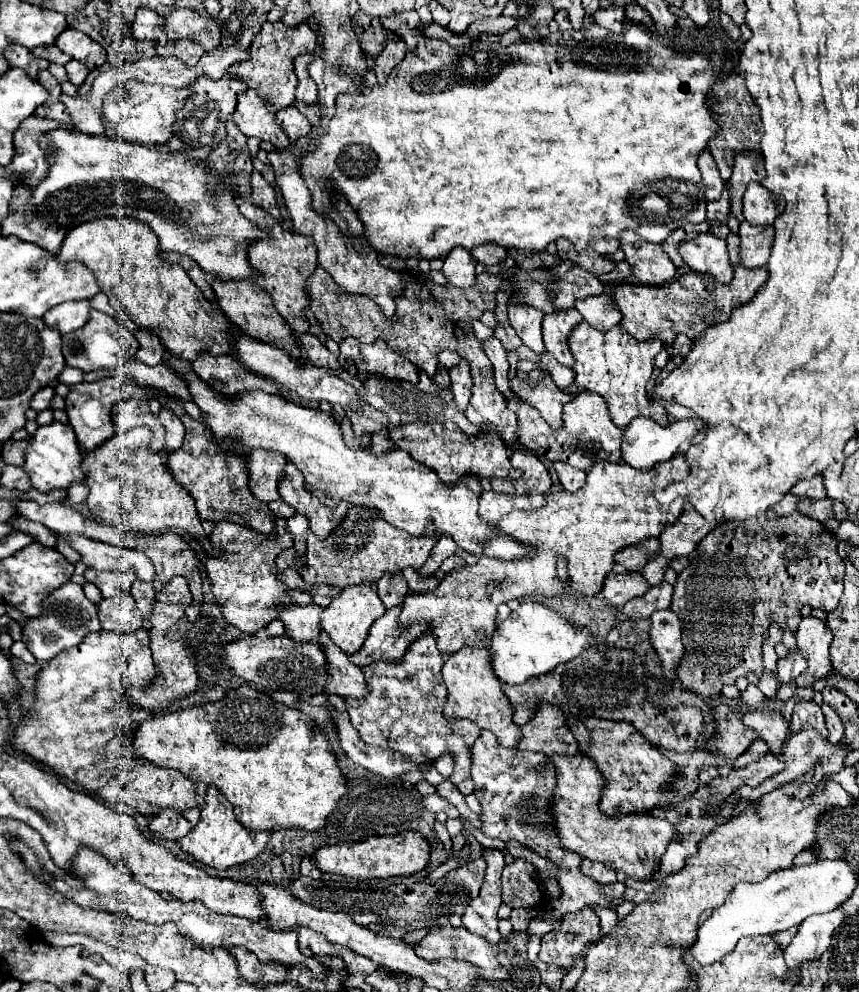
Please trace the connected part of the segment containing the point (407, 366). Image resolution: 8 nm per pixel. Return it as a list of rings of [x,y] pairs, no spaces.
[[[345,339],[341,345],[341,355],[351,359],[361,375],[379,375],[385,379],[399,379],[399,381],[419,381],[419,369],[405,357],[393,353],[385,341],[375,343],[361,343],[359,339]]]

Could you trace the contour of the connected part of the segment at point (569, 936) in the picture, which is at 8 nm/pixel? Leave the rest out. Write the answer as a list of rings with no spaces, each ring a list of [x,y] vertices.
[[[581,909],[567,913],[561,919],[557,933],[543,935],[539,959],[545,963],[557,963],[565,973],[573,967],[573,959],[591,943],[601,939],[599,917],[593,909]]]

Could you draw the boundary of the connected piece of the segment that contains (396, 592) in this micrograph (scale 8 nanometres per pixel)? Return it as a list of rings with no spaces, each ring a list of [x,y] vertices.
[[[387,573],[377,581],[377,595],[381,597],[385,609],[393,609],[399,607],[403,603],[405,593],[409,591],[405,577],[401,577],[401,573]]]

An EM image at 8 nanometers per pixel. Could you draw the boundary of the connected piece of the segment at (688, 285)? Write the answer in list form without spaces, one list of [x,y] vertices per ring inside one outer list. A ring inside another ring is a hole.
[[[735,267],[733,279],[727,285],[717,283],[711,275],[705,273],[681,273],[679,279],[673,279],[663,285],[641,285],[641,283],[623,283],[613,291],[613,301],[621,309],[621,327],[631,333],[635,339],[661,339],[671,345],[679,333],[685,333],[691,339],[697,339],[707,327],[723,323],[729,319],[733,307],[747,303],[757,289],[767,281],[767,269],[745,269]]]

